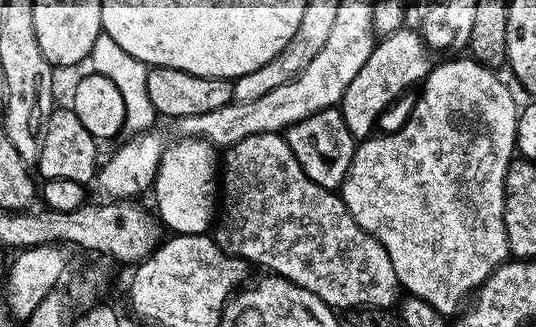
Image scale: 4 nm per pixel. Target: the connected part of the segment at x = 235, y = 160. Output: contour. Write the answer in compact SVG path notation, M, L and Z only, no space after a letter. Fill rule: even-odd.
M283 133L249 135L241 143L226 146L221 157L221 204L213 238L229 256L240 257L252 266L260 265L268 274L292 281L336 311L391 309L401 297L401 286L385 247L349 215L349 207L345 207L338 192L313 183L301 171L301 163L297 163L297 155L293 155Z

